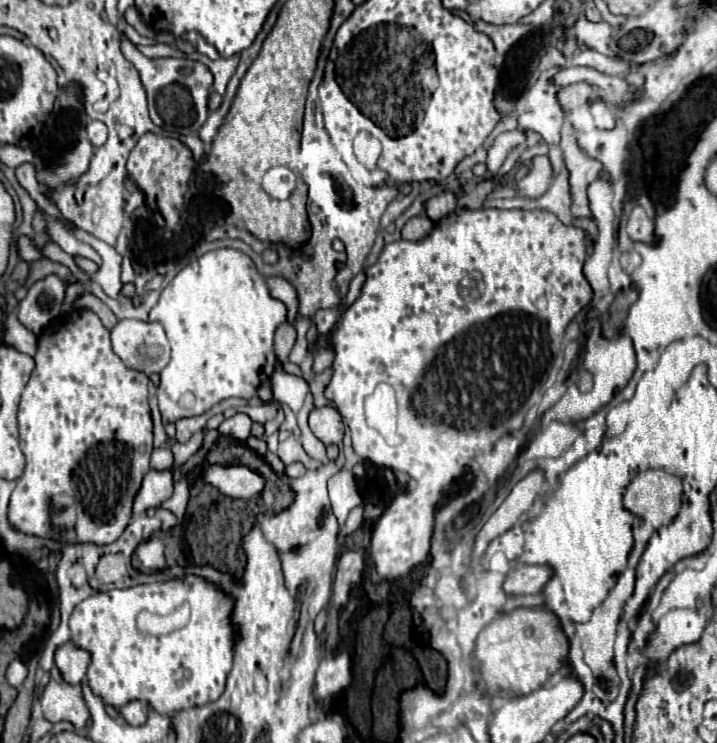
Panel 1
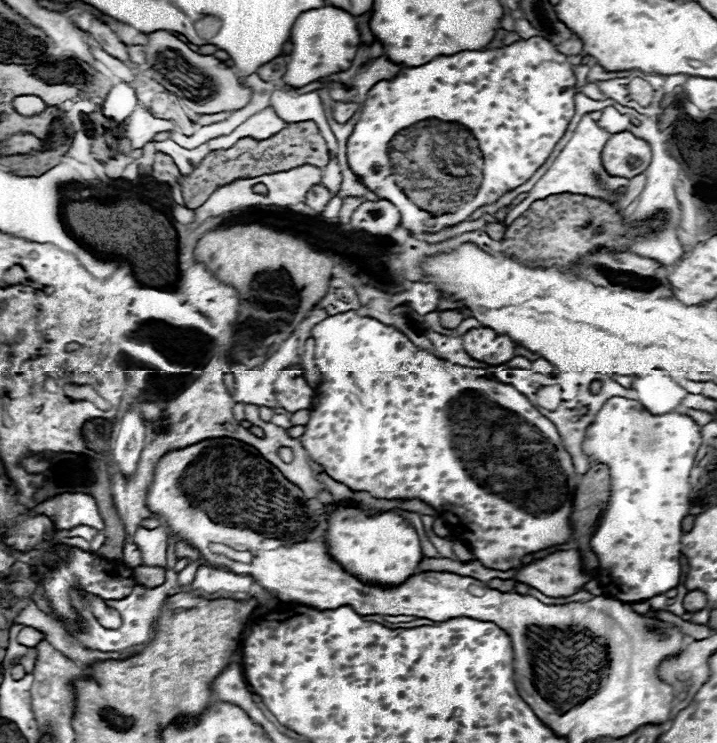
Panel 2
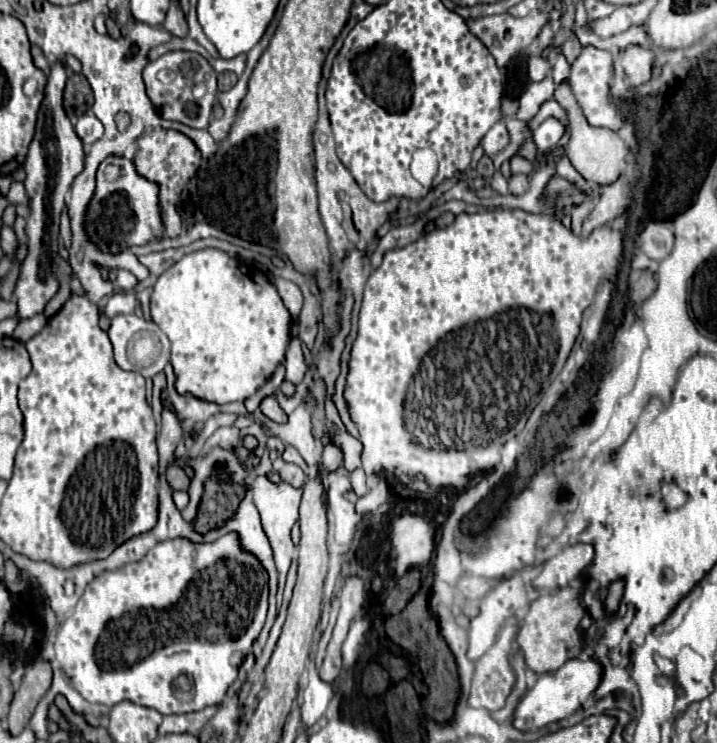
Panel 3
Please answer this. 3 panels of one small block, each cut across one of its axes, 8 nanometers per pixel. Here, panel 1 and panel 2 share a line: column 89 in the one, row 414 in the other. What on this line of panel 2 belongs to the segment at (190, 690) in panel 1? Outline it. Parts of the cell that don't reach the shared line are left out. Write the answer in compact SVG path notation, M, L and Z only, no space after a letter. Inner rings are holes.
M610 398L590 424L584 450L594 456L596 462L610 466L610 502L594 532L590 546L600 560L598 582L606 596L622 602L640 602L656 594L678 586L680 582L680 538L682 518L690 510L690 470L694 466L694 454L700 446L700 428L692 418L670 412L664 416L652 416L640 402L626 398Z

